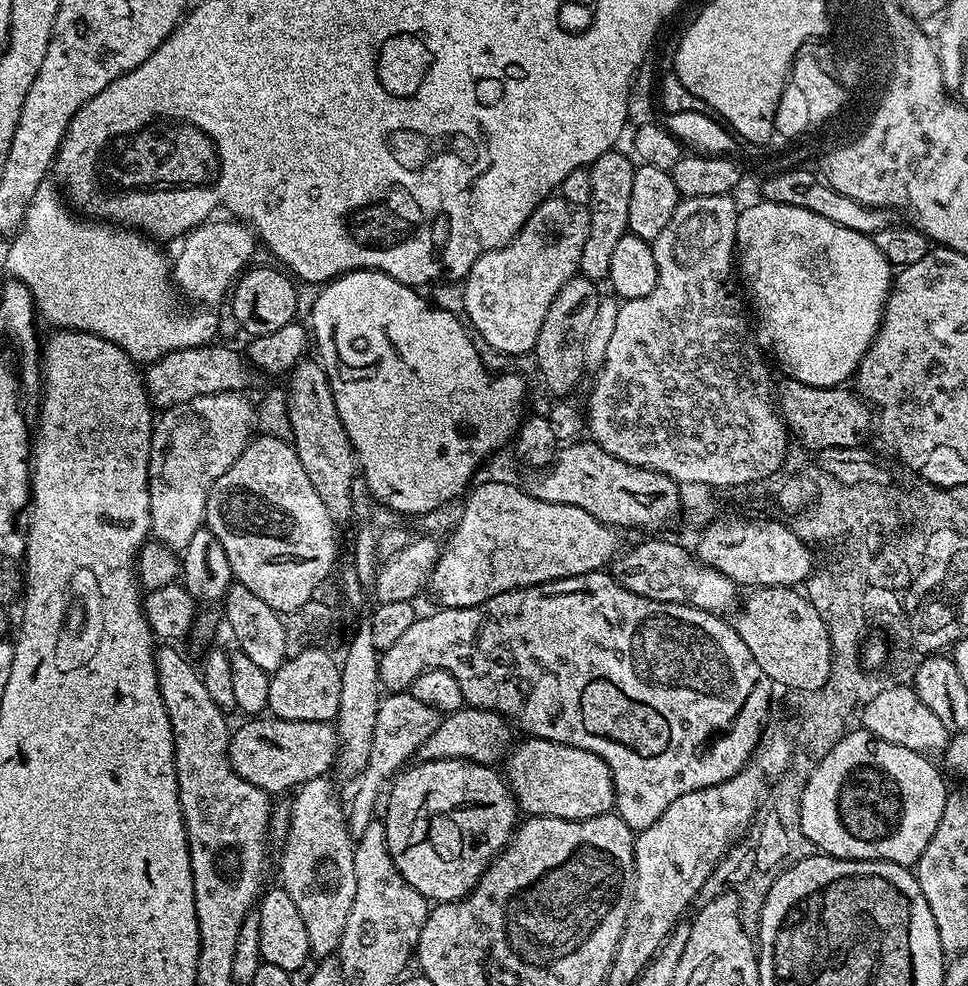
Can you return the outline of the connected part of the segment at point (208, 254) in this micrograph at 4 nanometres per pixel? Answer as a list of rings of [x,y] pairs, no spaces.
[[[220,218],[205,220],[183,237],[180,257],[170,268],[177,289],[200,306],[216,306],[223,296],[225,299],[241,273],[253,263],[252,255],[258,249],[258,240],[251,227],[235,218],[216,219]]]

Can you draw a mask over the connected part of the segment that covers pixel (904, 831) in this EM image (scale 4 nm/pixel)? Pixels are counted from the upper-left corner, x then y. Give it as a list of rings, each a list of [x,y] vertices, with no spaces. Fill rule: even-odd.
[[[866,731],[848,732],[818,763],[806,782],[801,798],[801,828],[806,838],[823,855],[837,856],[840,860],[885,860],[891,864],[916,865],[922,858],[922,850],[930,846],[938,822],[942,822],[942,810],[946,810],[950,791],[949,785],[944,785],[945,773],[928,760],[931,759],[925,753],[886,742]]]

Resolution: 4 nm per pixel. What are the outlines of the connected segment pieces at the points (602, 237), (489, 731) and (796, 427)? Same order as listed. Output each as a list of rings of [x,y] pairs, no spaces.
[[[613,150],[602,154],[594,163],[588,165],[590,174],[590,202],[586,205],[588,214],[588,233],[586,246],[582,246],[579,275],[595,282],[608,279],[610,257],[618,247],[618,241],[629,235],[630,193],[634,186],[637,165],[627,151]]]
[[[465,706],[456,712],[447,713],[441,719],[438,730],[434,730],[422,742],[418,756],[421,761],[469,760],[475,764],[494,766],[505,759],[513,743],[512,732],[514,733],[513,725],[504,717],[499,716],[497,712]]]
[[[791,378],[785,381],[778,388],[778,411],[789,433],[793,437],[800,436],[798,444],[801,449],[824,451],[828,447],[860,448],[867,436],[869,439],[874,428],[873,409],[851,387],[823,388]]]

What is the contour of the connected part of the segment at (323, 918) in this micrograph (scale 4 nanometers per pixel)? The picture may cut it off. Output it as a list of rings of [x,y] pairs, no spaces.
[[[324,776],[316,777],[295,789],[296,797],[290,800],[288,809],[288,836],[282,845],[284,853],[280,856],[279,883],[286,890],[286,894],[290,894],[294,906],[298,906],[298,914],[302,914],[302,922],[306,925],[306,938],[310,938],[310,953],[316,958],[331,957],[339,949],[342,930],[346,928],[346,914],[350,914],[350,906],[354,900],[354,841],[348,833],[342,800],[340,804],[328,780],[330,779]]]

